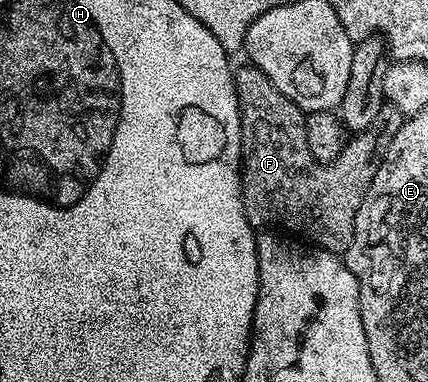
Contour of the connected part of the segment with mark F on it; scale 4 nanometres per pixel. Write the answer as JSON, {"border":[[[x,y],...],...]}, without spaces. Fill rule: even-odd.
{"border":[[[244,64],[241,70],[235,71],[234,81],[240,109],[240,195],[244,201],[244,215],[253,227],[279,228],[307,240],[321,250],[343,255],[354,240],[354,224],[362,208],[362,200],[366,200],[366,192],[370,192],[370,184],[374,184],[374,176],[390,144],[394,144],[394,136],[398,136],[398,128],[402,128],[406,115],[398,112],[398,108],[384,105],[370,128],[360,134],[352,134],[345,141],[338,160],[319,162],[310,156],[310,148],[306,145],[305,111],[300,110],[294,100],[282,96],[282,92],[270,84],[270,76],[266,76],[266,72],[251,64]]]}

